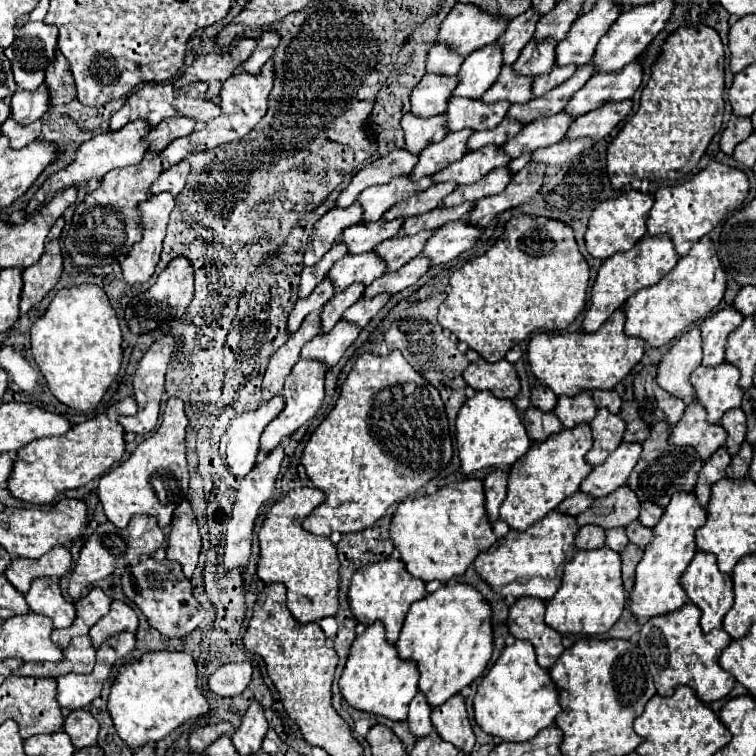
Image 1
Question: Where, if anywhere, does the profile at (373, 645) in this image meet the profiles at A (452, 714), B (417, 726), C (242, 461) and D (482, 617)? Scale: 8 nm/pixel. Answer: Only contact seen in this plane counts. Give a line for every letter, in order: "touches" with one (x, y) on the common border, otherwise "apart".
A: apart
B: touches (409, 703)
C: apart
D: touches (409, 660)

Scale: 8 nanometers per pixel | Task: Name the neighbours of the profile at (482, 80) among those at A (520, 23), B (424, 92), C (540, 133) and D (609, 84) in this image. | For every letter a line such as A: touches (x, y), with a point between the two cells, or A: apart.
A: touches (501, 53)
B: touches (455, 85)
C: apart
D: apart

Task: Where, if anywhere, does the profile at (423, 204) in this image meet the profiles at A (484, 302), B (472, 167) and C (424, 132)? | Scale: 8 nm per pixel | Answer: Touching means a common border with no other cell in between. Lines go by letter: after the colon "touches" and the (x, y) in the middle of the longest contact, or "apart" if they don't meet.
A: apart
B: touches (447, 181)
C: apart

